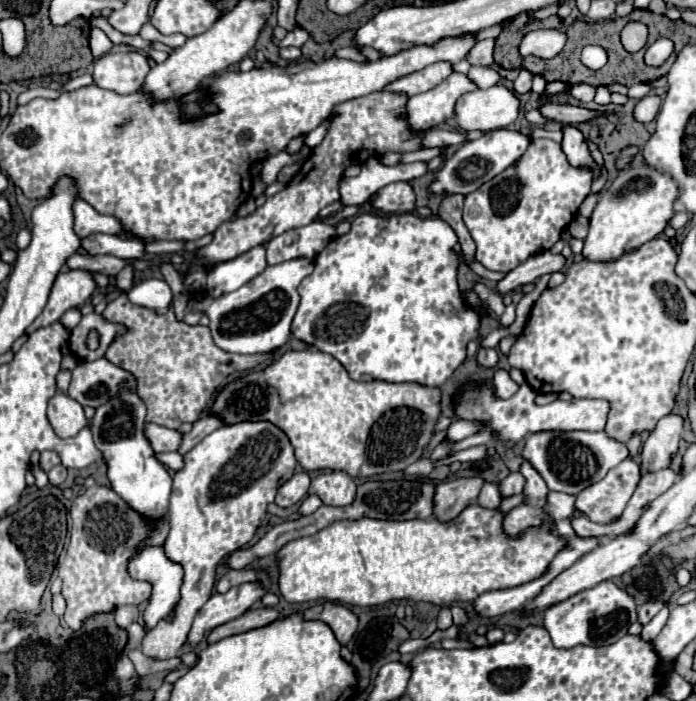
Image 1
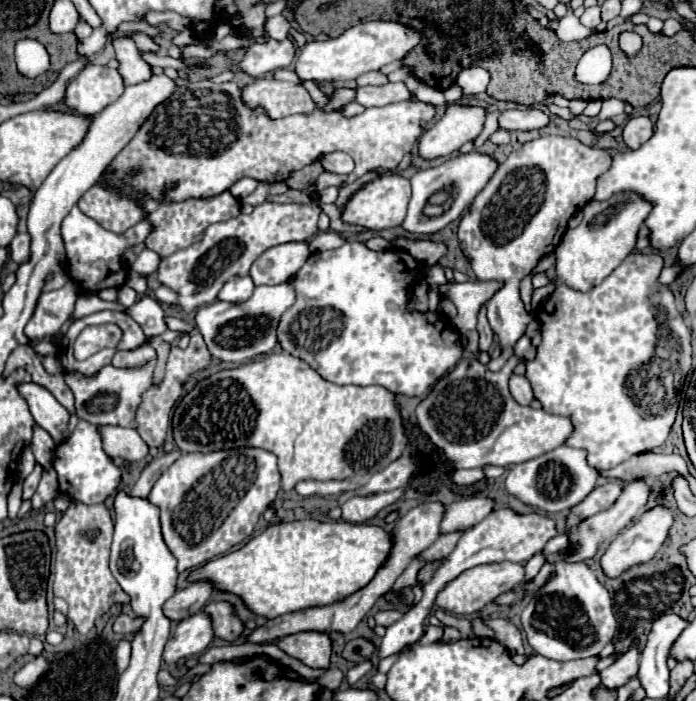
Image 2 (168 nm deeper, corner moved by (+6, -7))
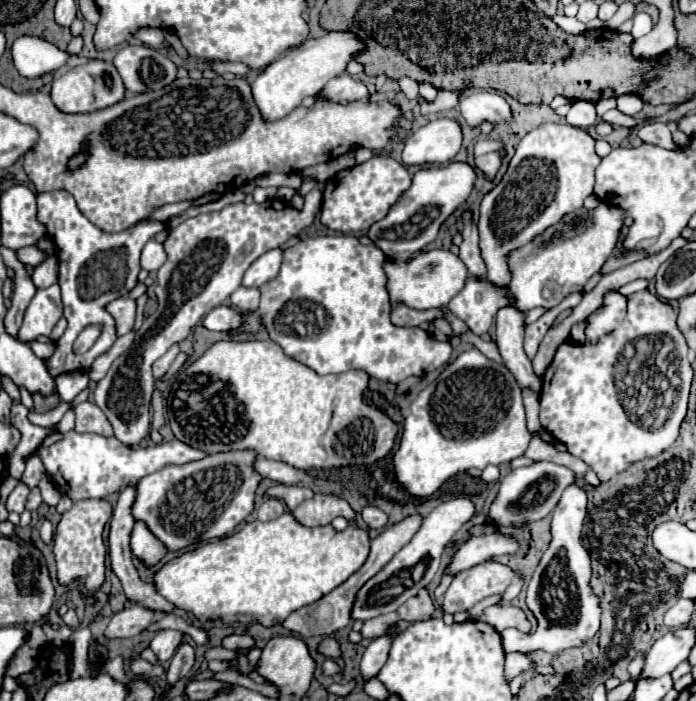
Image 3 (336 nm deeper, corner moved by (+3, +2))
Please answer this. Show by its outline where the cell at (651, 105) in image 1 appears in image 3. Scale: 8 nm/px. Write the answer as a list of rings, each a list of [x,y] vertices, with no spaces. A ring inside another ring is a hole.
[[[659,121],[643,123],[639,127],[639,133],[637,135],[645,143],[655,143],[655,145],[661,145],[661,147],[673,147],[671,127],[667,123],[659,123]]]

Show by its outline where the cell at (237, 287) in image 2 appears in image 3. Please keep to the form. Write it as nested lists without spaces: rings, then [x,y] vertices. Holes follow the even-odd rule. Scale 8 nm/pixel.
[[[239,287],[231,293],[231,303],[233,307],[237,309],[243,309],[243,311],[249,311],[251,307],[259,307],[259,297],[261,297],[261,291],[257,287]]]

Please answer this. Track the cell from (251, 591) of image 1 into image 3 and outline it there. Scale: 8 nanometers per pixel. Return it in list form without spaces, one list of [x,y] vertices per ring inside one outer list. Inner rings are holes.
[[[165,629],[165,631],[159,631],[153,639],[151,639],[151,649],[153,653],[157,655],[159,661],[169,661],[175,651],[179,649],[179,645],[183,643],[183,637],[185,633],[181,631],[173,631],[173,629]]]

